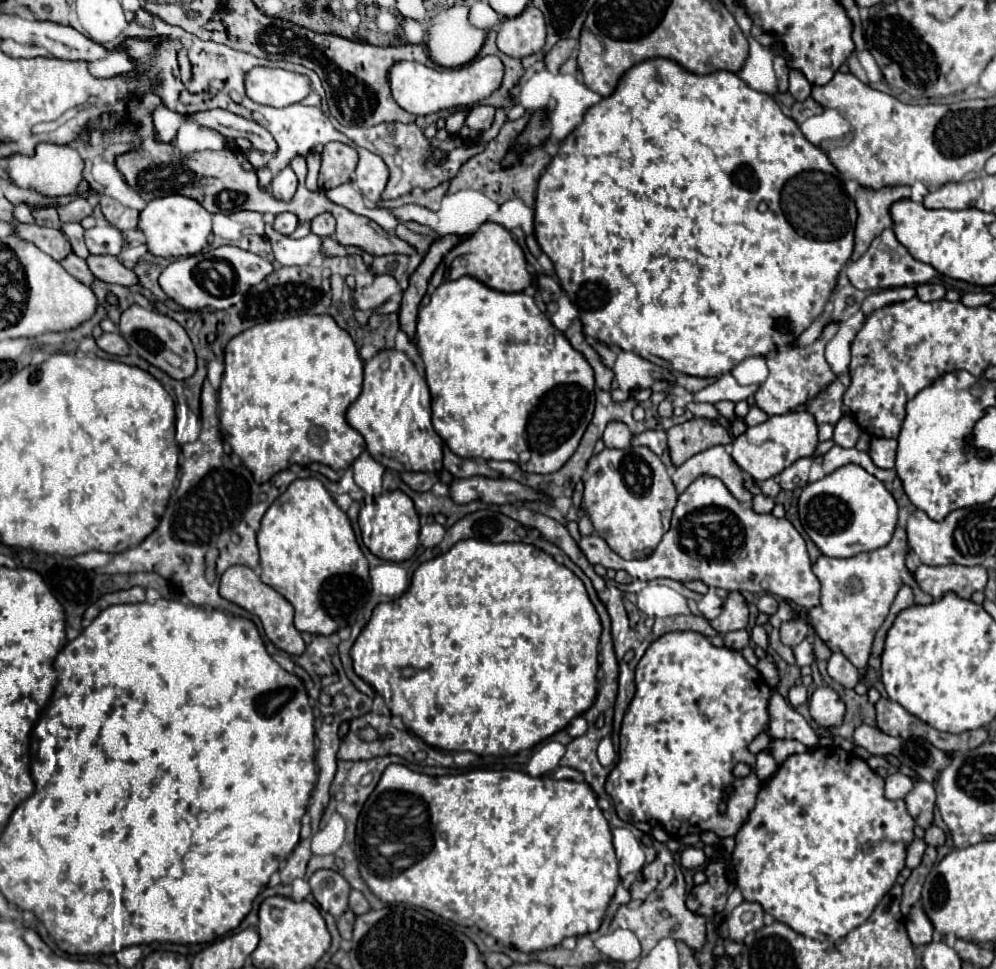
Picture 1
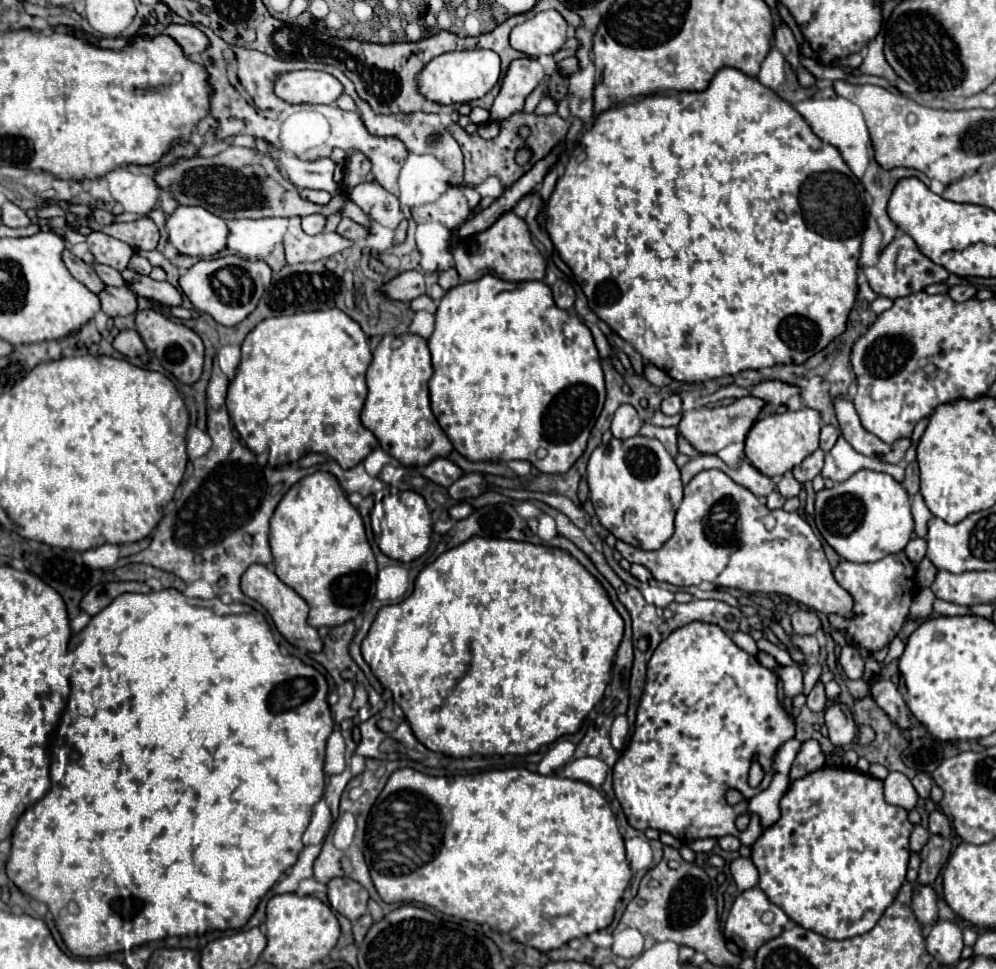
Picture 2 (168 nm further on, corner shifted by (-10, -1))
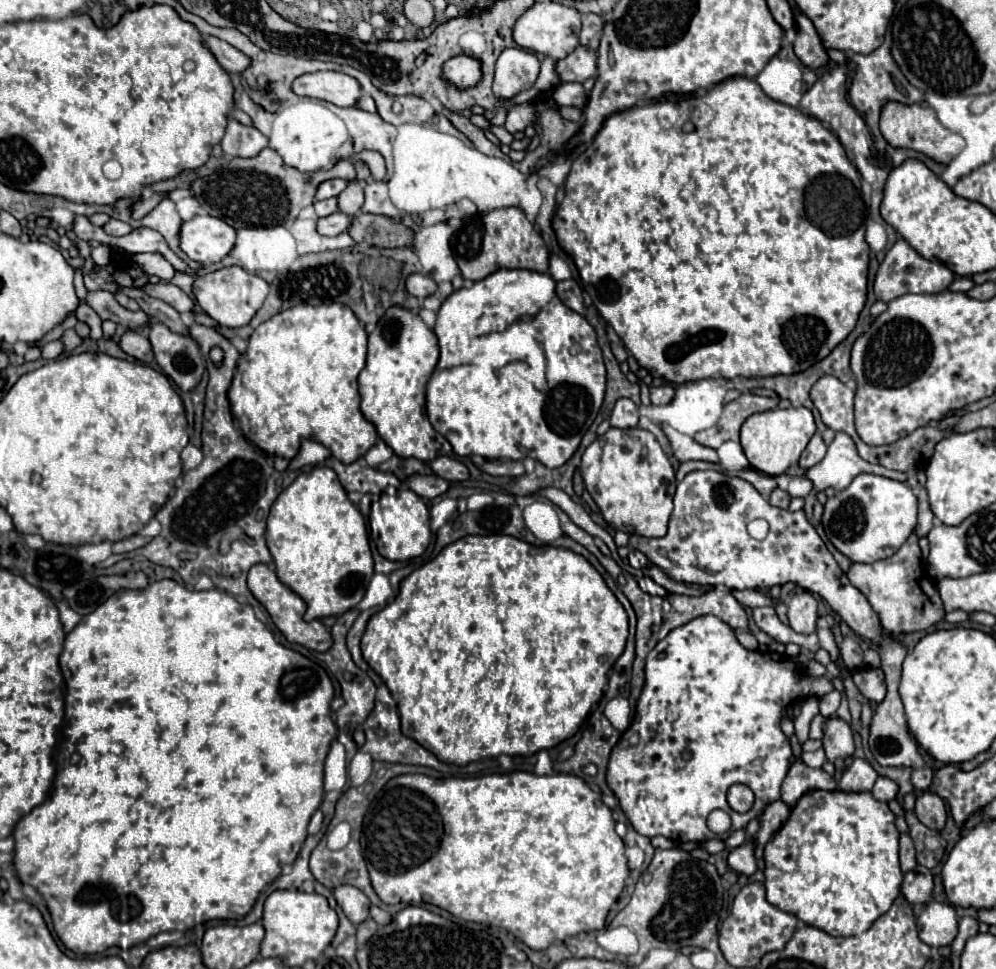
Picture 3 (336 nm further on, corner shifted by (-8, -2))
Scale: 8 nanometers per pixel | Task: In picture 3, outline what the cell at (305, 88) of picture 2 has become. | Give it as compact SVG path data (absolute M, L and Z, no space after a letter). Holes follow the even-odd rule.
M313 72L293 80L293 92L297 96L309 96L327 100L335 106L353 106L361 96L361 88L355 78L339 72Z

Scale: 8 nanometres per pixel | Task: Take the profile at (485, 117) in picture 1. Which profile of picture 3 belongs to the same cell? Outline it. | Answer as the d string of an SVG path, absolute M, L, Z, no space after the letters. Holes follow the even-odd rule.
M509 48L505 50L495 68L495 82L493 92L497 100L511 100L523 90L533 88L537 74L539 74L539 60L533 52L523 48Z

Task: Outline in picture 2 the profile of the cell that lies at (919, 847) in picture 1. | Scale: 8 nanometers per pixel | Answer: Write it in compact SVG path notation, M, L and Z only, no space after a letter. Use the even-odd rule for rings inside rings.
M913 825L911 837L909 837L909 841L911 841L911 849L913 849L913 851L921 851L921 847L927 843L927 837L929 837L927 829L923 829L921 825Z

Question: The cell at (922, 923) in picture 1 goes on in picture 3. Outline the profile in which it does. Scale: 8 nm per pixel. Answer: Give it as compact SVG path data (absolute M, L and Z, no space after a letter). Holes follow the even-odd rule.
M915 866L915 870L905 874L905 880L901 884L901 892L907 898L907 902L925 906L931 900L931 892L933 892L931 872L923 866Z

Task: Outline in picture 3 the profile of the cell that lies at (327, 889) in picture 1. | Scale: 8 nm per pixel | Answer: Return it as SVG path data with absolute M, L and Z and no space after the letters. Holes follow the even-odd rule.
M343 884L343 886L335 888L333 896L335 896L337 904L341 906L341 910L345 912L345 916L347 916L353 924L361 924L365 918L369 918L369 906L371 906L371 902L369 902L369 898L367 898L361 890L357 890L355 886Z

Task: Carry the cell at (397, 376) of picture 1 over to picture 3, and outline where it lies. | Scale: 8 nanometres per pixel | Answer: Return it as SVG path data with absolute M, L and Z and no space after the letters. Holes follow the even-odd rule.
M391 306L381 324L369 334L367 364L359 374L361 412L399 458L431 462L437 454L453 454L449 442L431 428L425 416L425 384L437 360L439 346L433 330L405 308Z

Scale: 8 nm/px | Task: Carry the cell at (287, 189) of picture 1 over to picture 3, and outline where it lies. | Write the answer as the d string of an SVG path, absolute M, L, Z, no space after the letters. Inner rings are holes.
M327 198L327 200L319 200L313 204L317 216L329 216L333 212L337 212L337 198Z

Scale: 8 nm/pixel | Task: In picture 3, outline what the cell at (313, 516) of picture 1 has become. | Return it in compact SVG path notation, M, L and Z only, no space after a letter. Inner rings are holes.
M327 466L303 472L285 488L267 518L267 548L275 562L277 578L299 594L305 604L305 620L341 616L365 596L373 576L373 558L365 520L349 502L337 474Z

